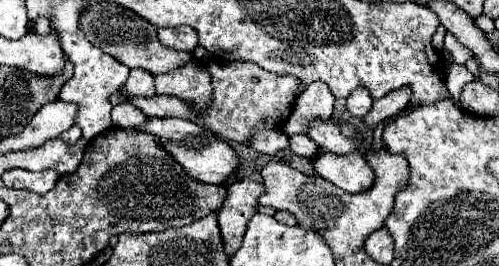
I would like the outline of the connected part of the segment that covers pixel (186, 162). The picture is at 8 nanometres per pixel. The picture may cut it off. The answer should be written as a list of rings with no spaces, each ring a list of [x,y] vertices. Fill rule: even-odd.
[[[149,117],[141,127],[135,127],[137,131],[149,133],[153,137],[159,137],[161,147],[183,167],[183,171],[203,183],[215,183],[221,185],[223,181],[229,179],[229,175],[235,173],[235,169],[239,167],[239,157],[235,155],[235,151],[229,147],[229,143],[221,141],[217,135],[213,135],[211,131],[207,131],[205,127],[187,121],[187,119],[179,119],[179,117]]]

